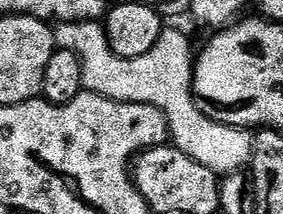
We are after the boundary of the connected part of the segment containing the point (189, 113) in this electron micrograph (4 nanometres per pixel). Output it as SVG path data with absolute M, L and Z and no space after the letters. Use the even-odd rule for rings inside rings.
M99 22L56 23L56 46L61 51L73 51L82 61L84 91L92 91L119 103L149 103L166 117L171 142L179 151L194 161L206 165L206 169L223 177L231 172L247 168L252 161L251 130L243 127L227 127L215 123L198 109L192 98L192 72L194 50L192 43L180 31L165 29L158 37L150 53L142 57L123 59L110 49L108 34Z

